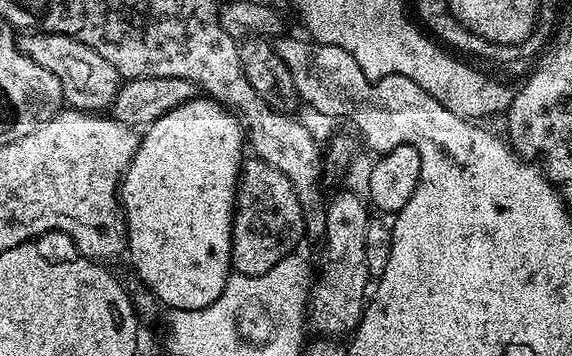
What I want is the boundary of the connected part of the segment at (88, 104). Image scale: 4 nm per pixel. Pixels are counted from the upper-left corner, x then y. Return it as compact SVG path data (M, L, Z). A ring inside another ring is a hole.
M28 31L20 35L18 41L19 49L26 56L33 58L37 66L49 70L49 74L61 82L63 99L72 109L99 114L114 105L121 77L113 66L109 66L109 62L105 62L105 58L101 58L101 54L97 54L97 50L60 32Z

